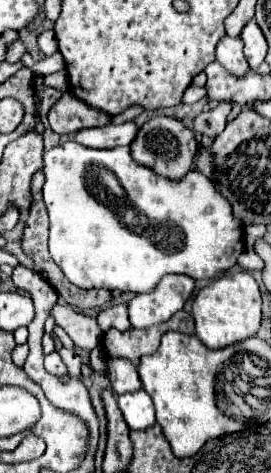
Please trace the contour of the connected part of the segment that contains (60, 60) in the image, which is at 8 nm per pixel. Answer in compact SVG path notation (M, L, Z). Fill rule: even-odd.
M59 51L55 52L52 56L45 57L43 60L37 62L33 62L31 55L25 53L21 58L21 62L28 66L35 75L46 76L65 68L64 58Z

